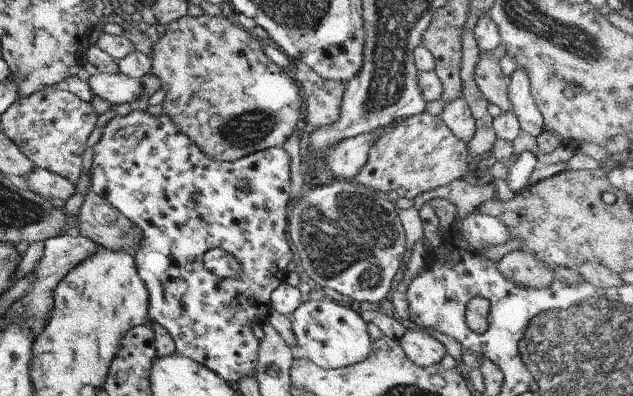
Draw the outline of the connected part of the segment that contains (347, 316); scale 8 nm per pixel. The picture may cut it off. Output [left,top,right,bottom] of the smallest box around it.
[289,297,372,369]

